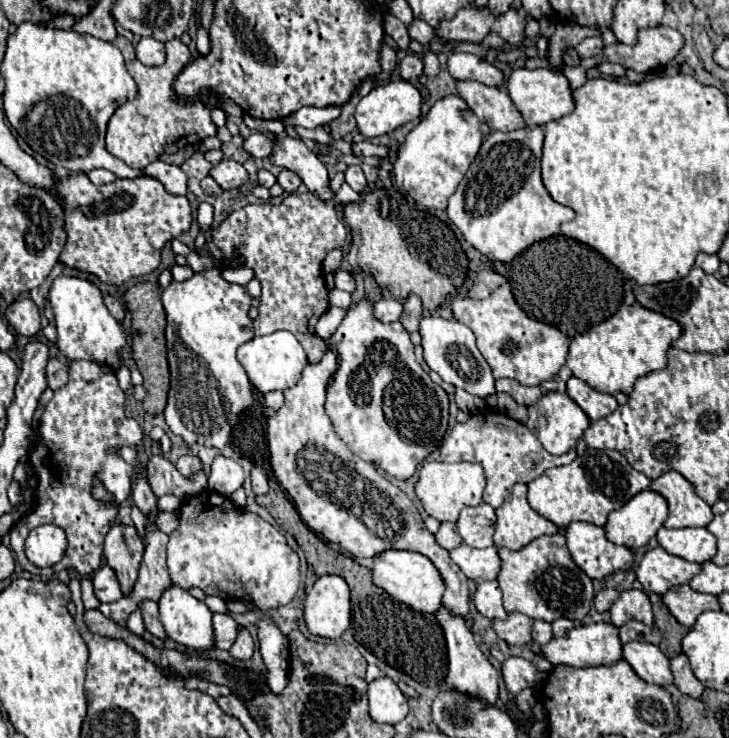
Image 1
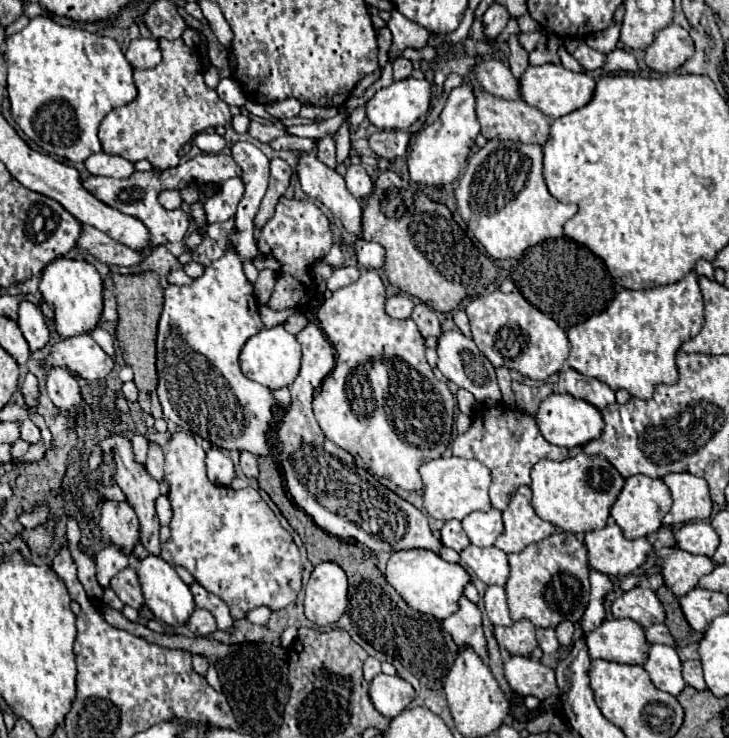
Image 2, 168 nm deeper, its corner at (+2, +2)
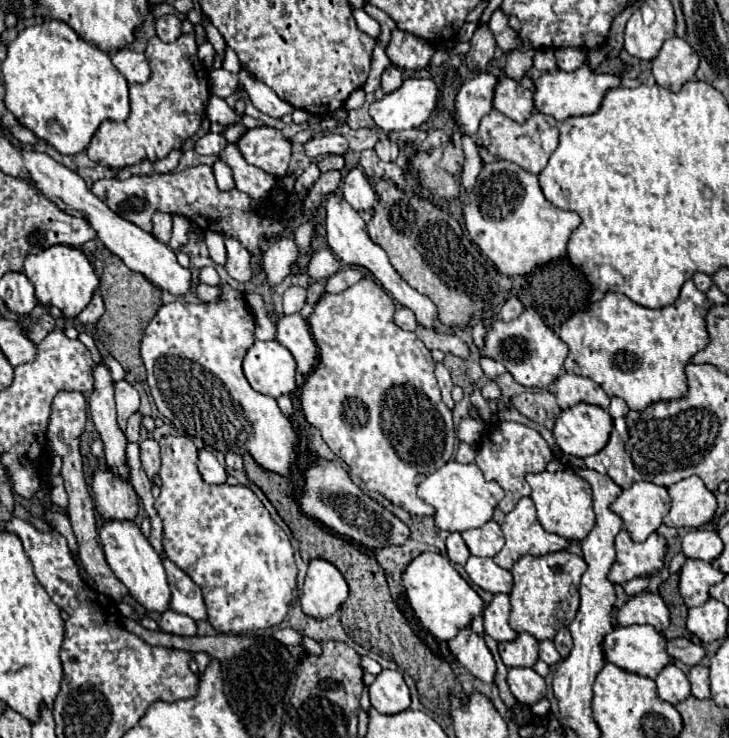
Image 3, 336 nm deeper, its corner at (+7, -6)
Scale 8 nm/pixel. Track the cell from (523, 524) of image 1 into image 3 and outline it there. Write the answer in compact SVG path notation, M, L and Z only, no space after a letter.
M521 498L519 504L509 514L505 514L501 530L505 534L505 546L493 556L493 562L505 570L509 570L525 554L543 556L569 546L569 540L543 530L531 498Z

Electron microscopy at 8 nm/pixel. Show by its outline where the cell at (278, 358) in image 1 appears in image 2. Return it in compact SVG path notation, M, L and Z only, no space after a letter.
M276 326L270 330L260 330L256 336L252 336L246 346L242 348L240 354L240 366L246 378L268 386L270 390L292 386L294 378L298 376L300 370L300 358L302 358L302 348L298 340L284 330L284 326Z

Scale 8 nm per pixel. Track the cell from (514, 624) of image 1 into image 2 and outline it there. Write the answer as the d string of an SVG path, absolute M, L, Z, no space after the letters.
M518 620L514 626L494 628L494 636L500 648L508 650L512 656L530 656L532 650L538 646L536 642L536 626L530 620Z

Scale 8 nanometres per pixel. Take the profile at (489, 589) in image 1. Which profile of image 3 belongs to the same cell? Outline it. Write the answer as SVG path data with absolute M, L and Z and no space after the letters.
M495 594L493 600L487 604L485 612L483 612L483 620L485 620L485 634L491 636L497 642L507 642L507 640L515 640L517 632L511 630L507 618L509 618L509 596L507 594Z

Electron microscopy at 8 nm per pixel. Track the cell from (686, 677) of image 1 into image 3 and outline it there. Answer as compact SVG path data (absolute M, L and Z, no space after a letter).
M693 666L691 672L687 674L689 682L691 682L691 694L695 698L709 698L711 692L709 692L709 668L707 666Z

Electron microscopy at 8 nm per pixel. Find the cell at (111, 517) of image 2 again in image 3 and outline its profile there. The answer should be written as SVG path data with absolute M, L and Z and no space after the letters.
M97 470L91 490L95 494L95 510L103 520L135 520L139 498L131 486L109 470Z

